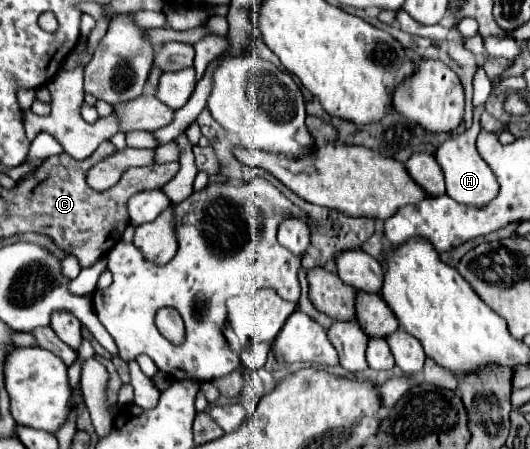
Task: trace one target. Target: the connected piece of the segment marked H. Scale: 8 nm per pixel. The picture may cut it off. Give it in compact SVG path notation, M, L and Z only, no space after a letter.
M485 103L477 106L474 109L474 122L470 130L464 130L462 134L444 140L434 152L434 158L436 158L438 166L442 168L442 172L444 172L446 194L450 198L454 198L456 202L460 202L460 204L482 206L482 204L488 204L498 194L498 182L496 182L494 174L490 174L488 164L478 156L478 150L476 150L476 139L481 130L480 115L485 109Z

